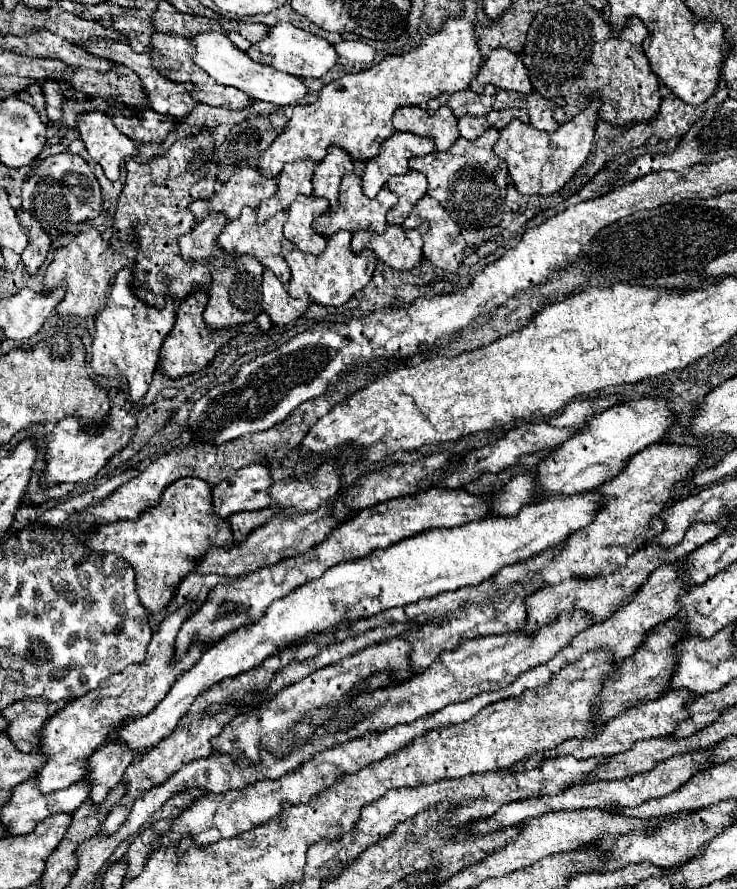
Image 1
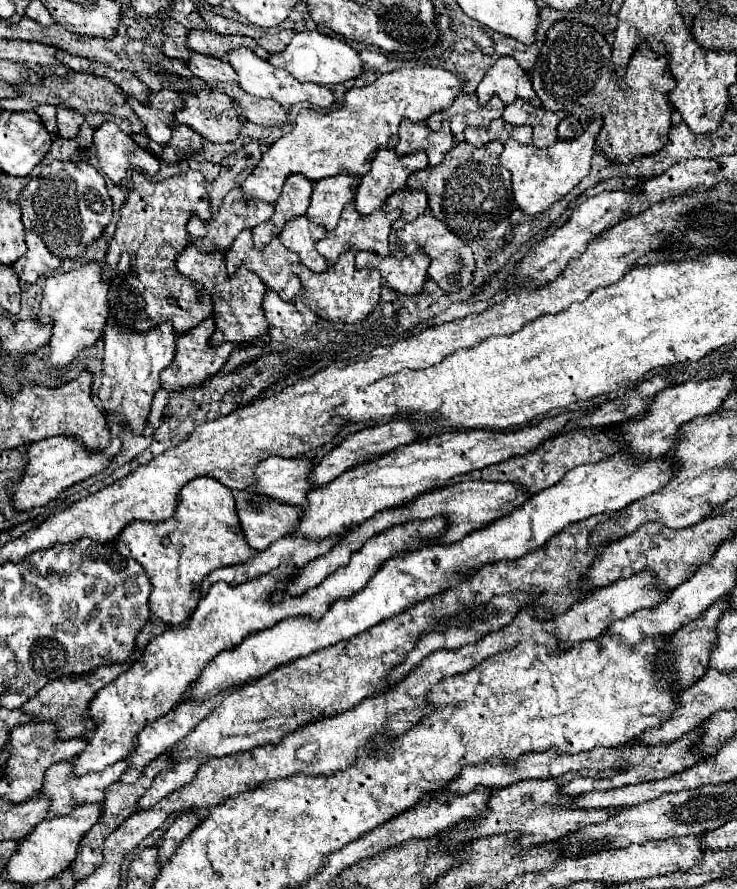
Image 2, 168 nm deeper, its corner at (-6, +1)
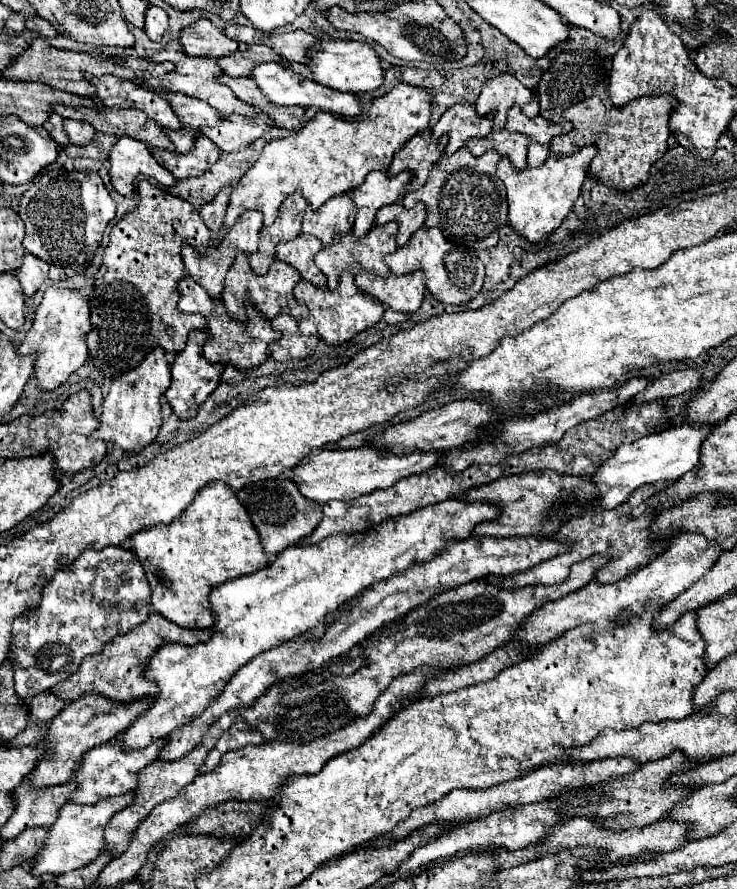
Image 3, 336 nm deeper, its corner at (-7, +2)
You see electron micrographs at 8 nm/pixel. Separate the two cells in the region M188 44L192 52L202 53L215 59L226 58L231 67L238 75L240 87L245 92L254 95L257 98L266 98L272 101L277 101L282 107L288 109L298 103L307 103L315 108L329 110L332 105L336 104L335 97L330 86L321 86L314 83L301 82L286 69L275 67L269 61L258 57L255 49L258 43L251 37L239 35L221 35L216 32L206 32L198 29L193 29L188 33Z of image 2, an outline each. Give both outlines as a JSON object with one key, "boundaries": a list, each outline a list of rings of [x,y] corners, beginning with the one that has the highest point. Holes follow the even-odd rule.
{"boundaries":[[[[193,29],[188,33],[188,44],[192,52],[202,53],[215,59],[226,58],[226,55],[241,47],[253,52],[258,43],[251,37],[239,35],[221,35],[216,32],[206,32]]],[[[246,47],[234,49],[234,51],[226,55],[226,60],[237,73],[240,87],[257,98],[277,101],[279,105],[288,109],[298,103],[307,103],[318,109],[329,110],[329,107],[336,104],[330,86],[301,82],[295,79],[291,73],[288,73],[286,69],[271,65],[268,60],[258,57],[255,52],[246,49]]]]}

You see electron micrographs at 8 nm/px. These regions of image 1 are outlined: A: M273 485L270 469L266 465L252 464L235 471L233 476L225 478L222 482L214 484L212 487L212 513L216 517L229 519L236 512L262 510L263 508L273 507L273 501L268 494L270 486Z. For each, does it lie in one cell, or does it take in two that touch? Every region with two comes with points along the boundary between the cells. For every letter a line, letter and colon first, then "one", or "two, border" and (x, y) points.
A: one

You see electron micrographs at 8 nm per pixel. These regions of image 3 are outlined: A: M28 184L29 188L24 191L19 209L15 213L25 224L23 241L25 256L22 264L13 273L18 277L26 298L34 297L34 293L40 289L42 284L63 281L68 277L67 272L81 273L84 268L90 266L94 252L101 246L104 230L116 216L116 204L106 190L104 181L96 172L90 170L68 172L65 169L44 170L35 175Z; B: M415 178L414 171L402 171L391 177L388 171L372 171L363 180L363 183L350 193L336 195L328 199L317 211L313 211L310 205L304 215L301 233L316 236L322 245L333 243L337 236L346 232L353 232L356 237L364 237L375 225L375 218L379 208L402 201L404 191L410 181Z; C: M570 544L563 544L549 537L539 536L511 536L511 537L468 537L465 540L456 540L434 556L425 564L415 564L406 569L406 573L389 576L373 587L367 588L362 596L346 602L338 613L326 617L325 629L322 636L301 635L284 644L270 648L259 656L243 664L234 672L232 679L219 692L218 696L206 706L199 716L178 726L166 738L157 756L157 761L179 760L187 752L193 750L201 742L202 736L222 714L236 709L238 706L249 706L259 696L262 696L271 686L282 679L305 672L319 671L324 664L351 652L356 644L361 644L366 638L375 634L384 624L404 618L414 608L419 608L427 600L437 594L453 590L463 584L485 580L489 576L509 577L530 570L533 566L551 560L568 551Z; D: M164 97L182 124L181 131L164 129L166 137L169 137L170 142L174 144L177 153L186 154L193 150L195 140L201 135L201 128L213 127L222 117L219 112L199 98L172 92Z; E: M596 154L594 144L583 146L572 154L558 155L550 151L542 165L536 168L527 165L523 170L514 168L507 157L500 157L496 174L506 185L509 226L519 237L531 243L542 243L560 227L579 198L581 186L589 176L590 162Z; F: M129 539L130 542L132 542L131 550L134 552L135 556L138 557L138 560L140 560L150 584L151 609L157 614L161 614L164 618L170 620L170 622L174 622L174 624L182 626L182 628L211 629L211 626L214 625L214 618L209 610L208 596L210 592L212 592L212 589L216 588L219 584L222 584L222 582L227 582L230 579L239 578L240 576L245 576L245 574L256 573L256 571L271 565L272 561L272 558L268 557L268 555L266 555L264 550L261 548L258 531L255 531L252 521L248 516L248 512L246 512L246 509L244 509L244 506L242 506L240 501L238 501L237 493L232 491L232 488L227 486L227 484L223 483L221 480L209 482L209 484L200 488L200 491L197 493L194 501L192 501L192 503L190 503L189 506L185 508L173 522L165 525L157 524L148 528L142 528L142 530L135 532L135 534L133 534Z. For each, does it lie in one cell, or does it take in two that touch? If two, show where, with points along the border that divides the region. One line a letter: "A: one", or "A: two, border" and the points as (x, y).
A: two, border (25, 253), (28, 252), (46, 262), (59, 265), (66, 272)
B: two, border (350, 193), (355, 209), (351, 230)
C: one
D: one
E: one
F: one

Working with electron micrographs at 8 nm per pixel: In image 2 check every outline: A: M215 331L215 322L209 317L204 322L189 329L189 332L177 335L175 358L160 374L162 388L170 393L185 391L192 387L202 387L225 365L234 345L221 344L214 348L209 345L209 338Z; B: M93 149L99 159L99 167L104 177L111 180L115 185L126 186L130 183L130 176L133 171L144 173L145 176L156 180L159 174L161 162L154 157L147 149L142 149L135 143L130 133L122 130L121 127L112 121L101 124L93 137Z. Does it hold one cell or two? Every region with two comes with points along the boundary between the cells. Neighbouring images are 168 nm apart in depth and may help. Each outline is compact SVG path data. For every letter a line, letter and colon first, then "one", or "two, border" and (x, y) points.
A: one
B: one

